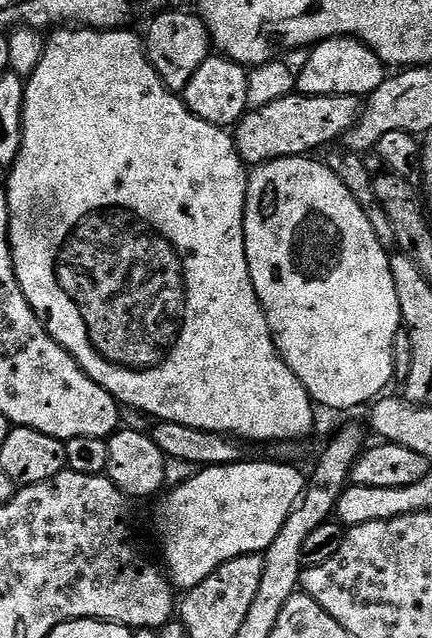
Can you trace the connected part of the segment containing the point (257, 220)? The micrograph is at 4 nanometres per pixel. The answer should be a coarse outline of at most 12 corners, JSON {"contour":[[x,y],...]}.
{"contour":[[311,155],[250,174],[245,251],[316,406],[392,384],[389,251]]}

